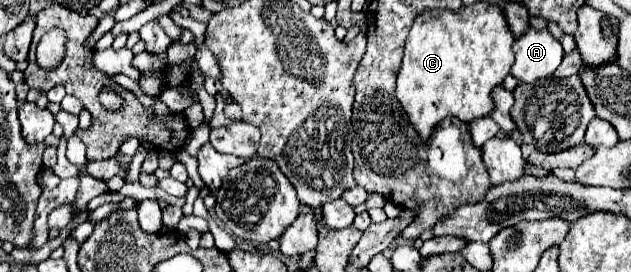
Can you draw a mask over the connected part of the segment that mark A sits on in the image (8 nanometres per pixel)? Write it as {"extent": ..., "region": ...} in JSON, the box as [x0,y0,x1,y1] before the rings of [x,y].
{"extent":[512,29,562,83],"region":[[[528,29],[520,39],[514,41],[512,45],[512,51],[514,51],[514,65],[512,65],[512,75],[522,81],[522,83],[534,83],[536,79],[542,79],[542,77],[550,77],[558,65],[562,63],[562,45],[550,35],[548,29],[542,29],[542,31],[536,31],[536,29]]]}

